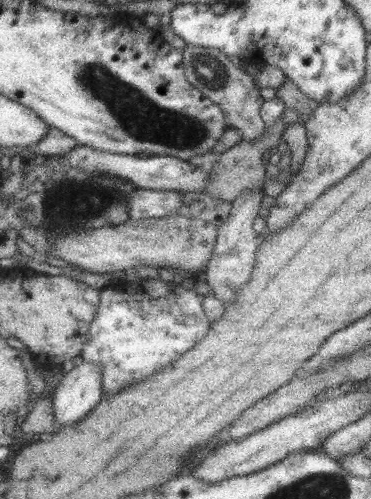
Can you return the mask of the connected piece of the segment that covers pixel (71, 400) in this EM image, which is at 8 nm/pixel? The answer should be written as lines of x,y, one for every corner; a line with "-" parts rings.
83,361
75,367
67,366
63,377
52,387
51,410
58,429
77,424
98,405
103,393
100,386
101,374
100,367
88,361

